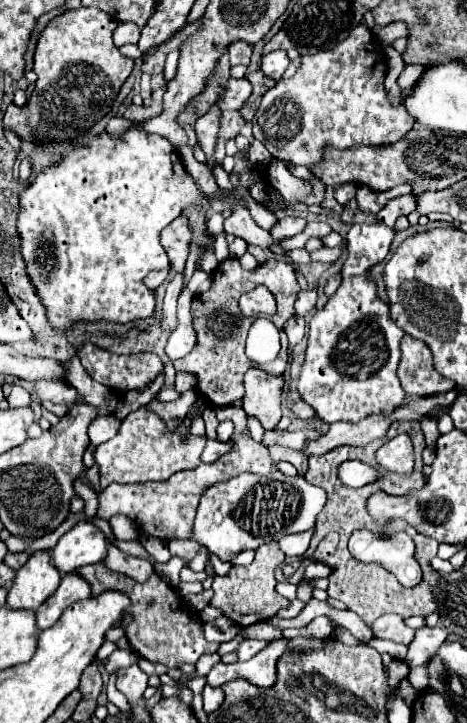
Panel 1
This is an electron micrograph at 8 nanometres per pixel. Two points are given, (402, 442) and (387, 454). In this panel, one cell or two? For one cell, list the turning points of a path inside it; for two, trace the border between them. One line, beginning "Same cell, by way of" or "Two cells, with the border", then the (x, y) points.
Same cell, by way of (397, 452)

